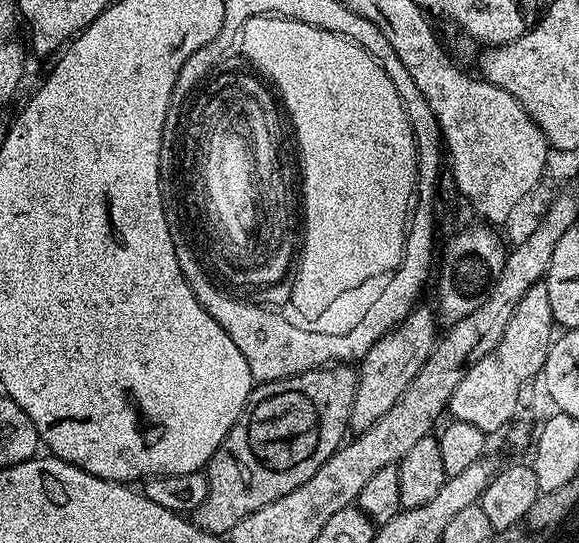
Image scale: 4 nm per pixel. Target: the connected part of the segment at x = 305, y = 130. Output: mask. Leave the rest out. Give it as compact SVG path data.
M253 16L248 18L248 22L244 22L242 27L241 48L243 54L259 68L257 71L271 85L274 83L278 87L278 92L282 95L283 102L286 103L286 112L290 115L291 122L294 123L294 132L298 135L298 148L302 151L302 200L306 203L306 241L302 244L302 261L298 264L298 273L292 277L292 283L298 287L298 290L302 290L302 296L288 296L289 303L296 316L305 321L312 318L314 314L322 314L322 316L330 316L330 320L334 320L336 324L351 325L354 315L358 311L358 305L364 305L364 296L360 297L356 303L351 299L352 290L358 290L362 286L380 286L379 281L396 271L402 261L402 251L406 245L408 217L411 215L412 201L415 199L418 187L418 147L414 141L414 131L410 125L406 108L402 105L400 94L396 94L396 86L392 86L392 78L388 78L388 74L384 74L378 61L369 52L365 52L361 44L354 44L348 38L337 36L329 28L308 26L304 22L286 20L283 16Z

